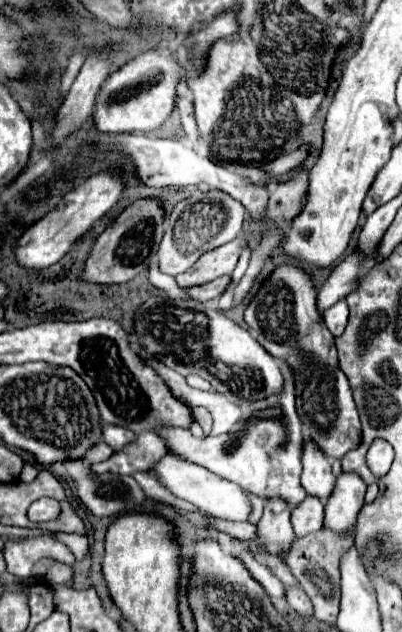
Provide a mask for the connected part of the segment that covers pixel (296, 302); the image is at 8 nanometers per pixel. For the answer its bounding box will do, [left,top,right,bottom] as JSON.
[244,265,362,459]

